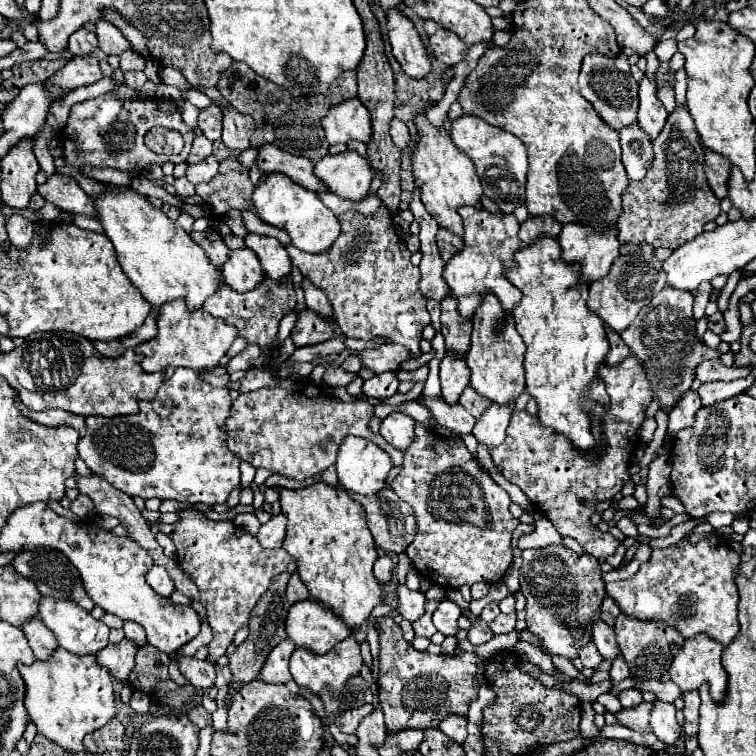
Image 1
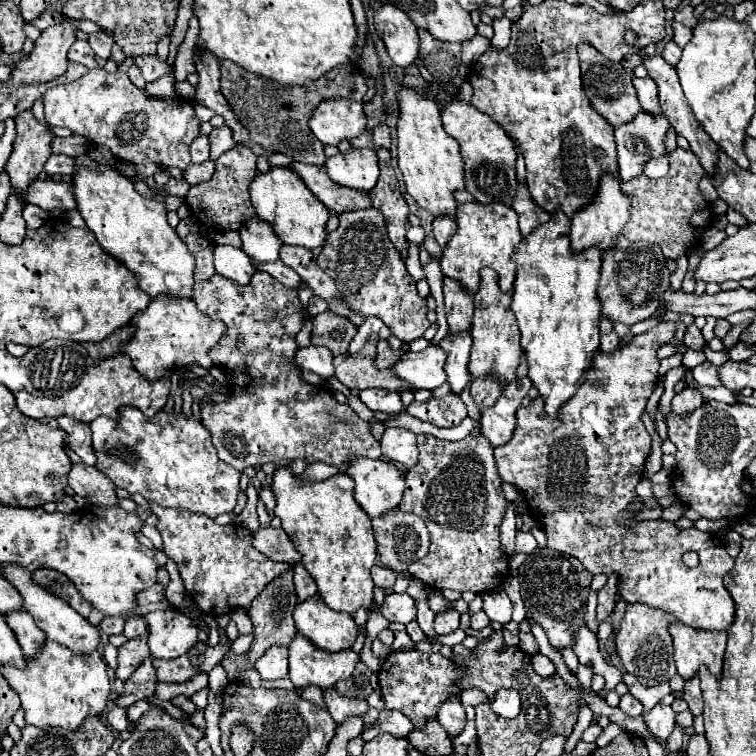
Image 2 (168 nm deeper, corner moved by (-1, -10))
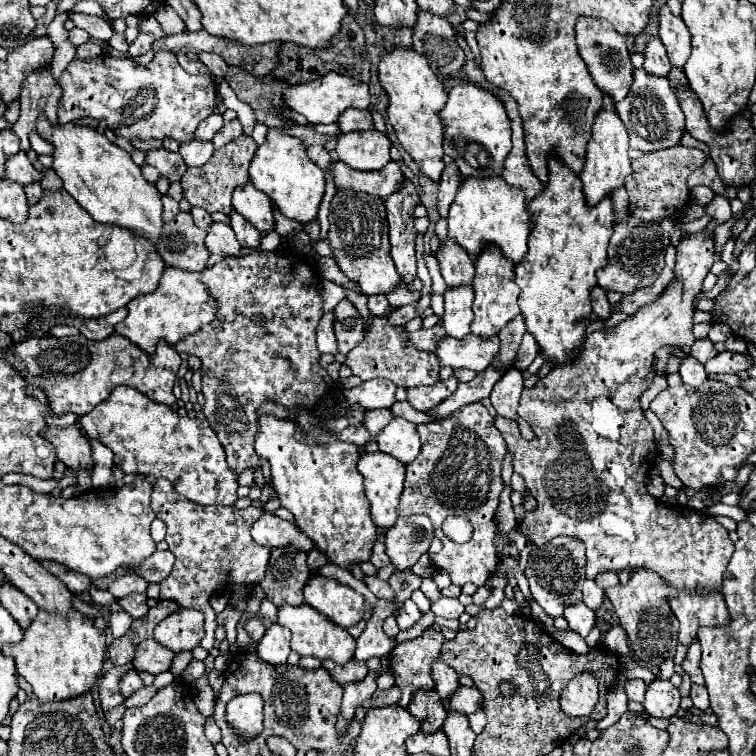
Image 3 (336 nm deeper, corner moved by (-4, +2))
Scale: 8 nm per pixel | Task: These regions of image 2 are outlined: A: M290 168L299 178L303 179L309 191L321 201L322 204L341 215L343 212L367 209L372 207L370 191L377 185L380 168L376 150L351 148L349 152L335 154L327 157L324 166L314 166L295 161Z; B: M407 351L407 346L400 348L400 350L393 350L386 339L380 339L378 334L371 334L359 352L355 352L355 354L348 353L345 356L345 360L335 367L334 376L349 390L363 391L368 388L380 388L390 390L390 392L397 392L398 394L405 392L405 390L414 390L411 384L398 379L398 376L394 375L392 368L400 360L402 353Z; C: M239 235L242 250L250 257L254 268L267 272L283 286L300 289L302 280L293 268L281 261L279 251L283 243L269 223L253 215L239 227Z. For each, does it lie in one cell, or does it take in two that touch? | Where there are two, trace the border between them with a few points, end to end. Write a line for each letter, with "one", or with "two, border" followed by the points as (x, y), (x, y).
A: two, border (324, 164), (326, 173), (334, 182), (342, 186), (369, 192)
B: two, border (380, 339), (376, 347), (375, 364), (381, 368), (391, 367)
C: two, border (251, 259), (261, 261), (279, 259)

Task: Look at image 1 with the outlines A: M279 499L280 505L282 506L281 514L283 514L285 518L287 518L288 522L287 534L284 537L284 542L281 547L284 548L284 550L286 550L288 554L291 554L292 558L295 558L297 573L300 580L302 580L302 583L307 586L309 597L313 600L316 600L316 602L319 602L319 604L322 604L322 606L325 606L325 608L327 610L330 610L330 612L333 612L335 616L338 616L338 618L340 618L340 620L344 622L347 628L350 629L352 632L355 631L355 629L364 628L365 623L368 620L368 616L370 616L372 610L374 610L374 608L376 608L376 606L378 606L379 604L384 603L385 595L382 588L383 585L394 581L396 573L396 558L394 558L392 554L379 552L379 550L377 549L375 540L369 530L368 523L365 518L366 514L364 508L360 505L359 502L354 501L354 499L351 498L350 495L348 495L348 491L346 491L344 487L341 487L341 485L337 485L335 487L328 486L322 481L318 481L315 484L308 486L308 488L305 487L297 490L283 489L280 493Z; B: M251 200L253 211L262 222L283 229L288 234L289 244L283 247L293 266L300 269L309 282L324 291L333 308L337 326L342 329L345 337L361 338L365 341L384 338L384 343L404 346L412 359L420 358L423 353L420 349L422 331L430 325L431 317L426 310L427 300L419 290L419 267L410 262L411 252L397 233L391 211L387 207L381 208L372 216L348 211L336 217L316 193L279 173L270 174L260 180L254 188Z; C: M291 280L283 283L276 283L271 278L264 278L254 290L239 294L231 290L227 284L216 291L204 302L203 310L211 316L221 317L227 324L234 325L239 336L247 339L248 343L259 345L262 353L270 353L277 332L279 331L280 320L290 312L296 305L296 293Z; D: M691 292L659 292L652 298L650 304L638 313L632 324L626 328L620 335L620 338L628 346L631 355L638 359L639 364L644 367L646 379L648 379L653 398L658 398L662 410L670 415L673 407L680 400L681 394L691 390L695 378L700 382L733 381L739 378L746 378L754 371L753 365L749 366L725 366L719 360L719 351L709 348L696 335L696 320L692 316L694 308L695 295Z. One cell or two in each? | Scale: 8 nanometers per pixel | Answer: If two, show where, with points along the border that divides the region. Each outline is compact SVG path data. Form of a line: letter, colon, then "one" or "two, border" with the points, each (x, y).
A: two, border (380, 552), (372, 566), (372, 573), (382, 585)
B: two, border (337, 217), (340, 231), (329, 249), (319, 253), (309, 253), (289, 243)
C: one
D: two, border (717, 359), (711, 358), (702, 361), (695, 368), (696, 377)

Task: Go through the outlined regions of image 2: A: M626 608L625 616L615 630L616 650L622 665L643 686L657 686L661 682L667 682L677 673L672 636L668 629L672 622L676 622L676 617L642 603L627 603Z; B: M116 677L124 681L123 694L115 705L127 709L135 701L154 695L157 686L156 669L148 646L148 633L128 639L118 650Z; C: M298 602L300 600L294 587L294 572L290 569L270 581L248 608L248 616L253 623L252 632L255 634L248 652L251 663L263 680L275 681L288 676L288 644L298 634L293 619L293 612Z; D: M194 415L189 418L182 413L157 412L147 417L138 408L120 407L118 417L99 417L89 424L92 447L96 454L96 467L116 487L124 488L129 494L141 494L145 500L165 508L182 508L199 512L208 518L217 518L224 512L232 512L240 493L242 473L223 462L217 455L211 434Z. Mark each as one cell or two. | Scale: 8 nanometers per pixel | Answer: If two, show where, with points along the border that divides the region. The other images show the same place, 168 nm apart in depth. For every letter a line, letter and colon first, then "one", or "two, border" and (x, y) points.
A: one
B: two, border (150, 657), (148, 656), (123, 680)
C: two, border (287, 646), (274, 644), (254, 663)
D: one

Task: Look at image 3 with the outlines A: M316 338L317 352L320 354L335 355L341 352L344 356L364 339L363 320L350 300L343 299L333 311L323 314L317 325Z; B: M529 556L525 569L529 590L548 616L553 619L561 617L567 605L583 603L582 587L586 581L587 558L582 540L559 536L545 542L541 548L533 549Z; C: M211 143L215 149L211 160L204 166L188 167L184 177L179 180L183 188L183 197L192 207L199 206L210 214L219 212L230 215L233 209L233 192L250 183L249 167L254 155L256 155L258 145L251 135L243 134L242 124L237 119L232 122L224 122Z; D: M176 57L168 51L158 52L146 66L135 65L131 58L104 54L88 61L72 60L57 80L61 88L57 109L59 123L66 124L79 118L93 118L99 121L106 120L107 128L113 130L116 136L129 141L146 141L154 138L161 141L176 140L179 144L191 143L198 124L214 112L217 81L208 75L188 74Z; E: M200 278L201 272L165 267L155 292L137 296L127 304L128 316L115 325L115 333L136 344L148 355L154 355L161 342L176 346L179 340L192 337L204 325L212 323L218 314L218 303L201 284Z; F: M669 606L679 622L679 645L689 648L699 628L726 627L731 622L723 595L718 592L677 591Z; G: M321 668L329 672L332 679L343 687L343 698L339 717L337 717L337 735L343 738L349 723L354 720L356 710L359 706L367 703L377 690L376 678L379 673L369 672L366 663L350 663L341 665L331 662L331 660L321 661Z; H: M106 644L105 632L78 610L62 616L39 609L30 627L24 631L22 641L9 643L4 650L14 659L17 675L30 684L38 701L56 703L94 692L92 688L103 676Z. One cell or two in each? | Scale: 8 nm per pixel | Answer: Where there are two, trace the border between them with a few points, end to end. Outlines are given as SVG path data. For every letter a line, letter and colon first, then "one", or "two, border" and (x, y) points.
A: two, border (333, 311), (332, 329), (338, 351)
B: one
C: two, border (242, 135), (235, 137), (215, 150)
D: one
E: one
F: one
G: two, border (369, 673), (359, 682), (350, 682), (343, 687)
H: one

